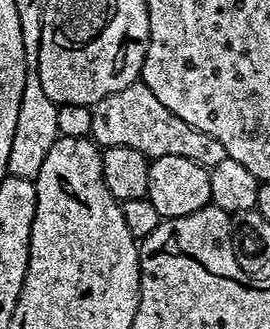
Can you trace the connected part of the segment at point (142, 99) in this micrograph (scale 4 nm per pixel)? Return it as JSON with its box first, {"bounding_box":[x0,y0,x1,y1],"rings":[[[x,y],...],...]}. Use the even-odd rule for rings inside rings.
{"bounding_box":[90,81,227,169],"rings":[[[136,81],[125,89],[97,101],[91,107],[93,125],[90,138],[99,144],[100,148],[128,147],[137,149],[148,160],[169,157],[189,157],[189,161],[197,161],[197,165],[210,169],[217,161],[227,158],[225,149],[217,137],[209,137],[209,133],[201,133],[201,129],[193,129],[177,113],[165,109],[157,97],[153,97],[153,89],[143,82]]]}

